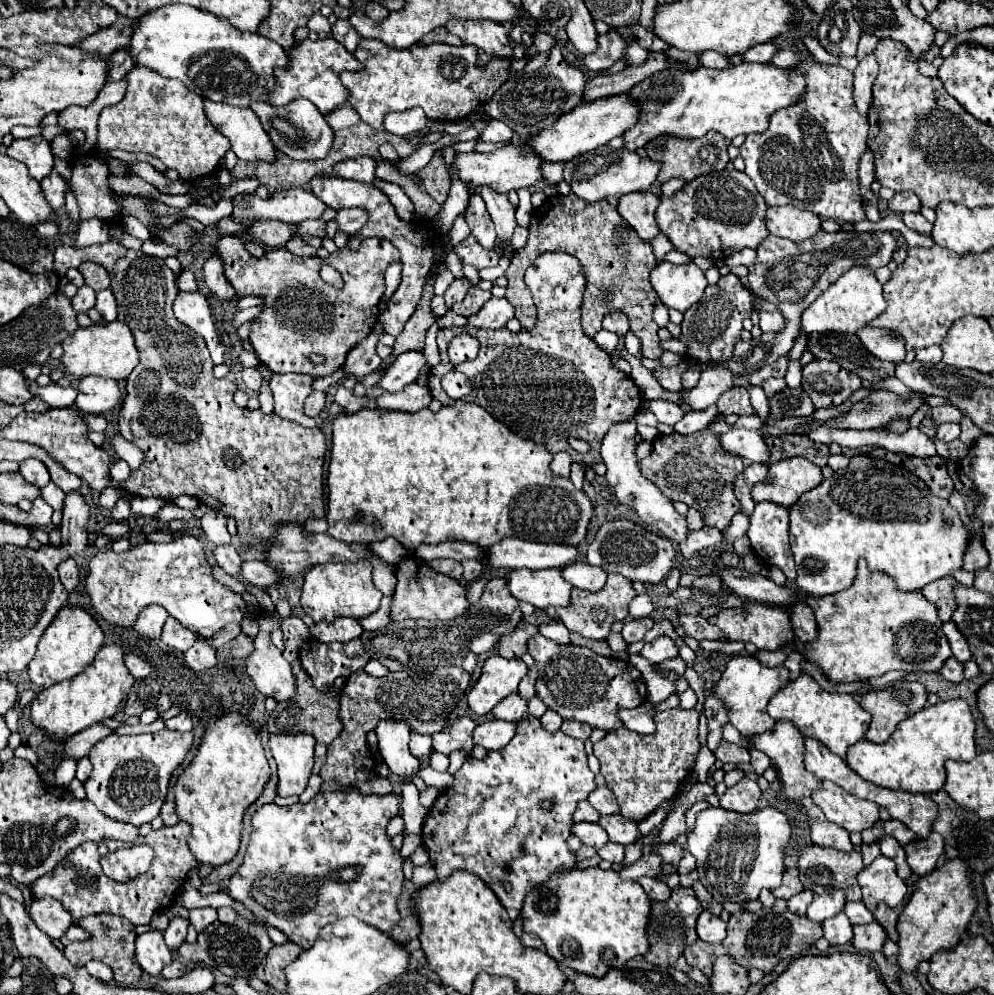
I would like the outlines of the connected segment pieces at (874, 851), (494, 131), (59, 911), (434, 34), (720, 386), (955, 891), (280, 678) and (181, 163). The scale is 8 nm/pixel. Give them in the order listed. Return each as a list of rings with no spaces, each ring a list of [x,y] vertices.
[[[862,843],[862,855],[864,855],[864,865],[868,865],[880,855],[880,847],[876,843]]]
[[[490,119],[490,121],[486,123],[486,129],[480,133],[480,137],[482,137],[482,141],[502,143],[502,141],[512,141],[512,139],[514,139],[514,133],[512,133],[512,129],[510,129],[506,123]]]
[[[52,897],[34,899],[28,913],[34,923],[38,923],[38,927],[46,931],[46,935],[50,935],[50,939],[60,939],[66,933],[66,927],[70,927],[72,923],[72,917],[64,909],[64,905]]]
[[[438,27],[436,31],[430,31],[422,41],[420,45],[426,47],[430,43],[446,43],[446,45],[462,45],[462,41],[458,37],[454,37],[452,33],[448,33],[444,27]]]
[[[712,367],[702,371],[698,385],[690,391],[680,391],[680,407],[702,411],[718,401],[718,397],[732,387],[734,373],[722,367]]]
[[[952,859],[934,869],[930,875],[924,875],[914,885],[914,891],[896,923],[900,947],[898,965],[904,973],[912,973],[918,967],[916,963],[928,961],[934,953],[958,945],[960,935],[966,931],[966,925],[976,909],[974,889],[966,871],[968,867],[962,859]]]
[[[270,609],[257,621],[262,627],[254,639],[254,651],[246,659],[246,673],[254,681],[256,689],[266,697],[274,697],[276,701],[292,699],[296,685],[292,667],[270,641],[270,631],[282,625],[282,617]]]
[[[134,67],[134,69],[126,75],[126,79],[128,79],[128,91],[126,91],[124,99],[122,99],[118,105],[114,105],[114,107],[104,107],[102,113],[100,113],[100,119],[98,119],[98,145],[100,145],[102,149],[122,149],[122,151],[132,151],[132,153],[134,153],[134,151],[150,153],[150,155],[158,157],[168,169],[176,169],[178,175],[180,175],[180,179],[186,181],[186,183],[194,183],[196,179],[214,173],[216,167],[220,165],[220,161],[224,159],[226,151],[230,149],[230,141],[228,141],[220,131],[216,131],[216,129],[212,127],[212,123],[206,119],[206,113],[204,113],[204,99],[202,99],[200,95],[192,93],[192,91],[186,91],[186,87],[184,87],[180,81],[176,81],[176,79],[166,79],[166,77],[158,75],[156,71],[150,71],[148,67]]]

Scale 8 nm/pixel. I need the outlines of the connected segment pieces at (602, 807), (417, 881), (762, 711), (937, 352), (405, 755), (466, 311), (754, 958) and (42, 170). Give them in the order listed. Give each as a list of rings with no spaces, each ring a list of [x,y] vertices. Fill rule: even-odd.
[[[596,787],[596,791],[590,793],[588,801],[590,801],[590,805],[596,811],[600,811],[600,815],[614,815],[614,813],[618,813],[616,797],[614,797],[614,793],[608,787]]]
[[[431,863],[413,868],[411,881],[417,889],[437,879],[436,871]]]
[[[740,653],[726,663],[726,669],[720,681],[712,687],[712,693],[730,707],[730,723],[750,741],[752,735],[774,729],[774,719],[770,719],[770,715],[766,713],[766,707],[768,707],[768,701],[774,697],[774,693],[778,693],[790,681],[788,677],[790,677],[790,671],[784,665],[766,667],[754,655]]]
[[[940,345],[918,349],[916,351],[916,359],[924,361],[924,363],[938,363],[942,359],[942,349],[940,349]]]
[[[380,719],[376,735],[378,735],[378,751],[394,775],[412,777],[418,773],[420,763],[408,751],[410,727],[404,721]]]
[[[472,287],[472,289],[468,291],[468,295],[464,297],[464,301],[454,303],[454,307],[450,307],[450,309],[452,309],[454,313],[458,313],[458,315],[470,317],[470,315],[474,315],[474,313],[480,311],[480,307],[484,305],[486,299],[488,299],[486,293],[482,293],[478,287]]]
[[[776,899],[772,909],[760,909],[758,913],[748,911],[736,911],[728,919],[728,937],[722,943],[702,943],[696,941],[692,947],[684,951],[684,957],[688,965],[698,967],[706,977],[712,975],[714,959],[720,955],[730,955],[736,963],[742,963],[748,967],[756,967],[764,973],[770,973],[782,959],[794,959],[802,955],[806,949],[810,949],[816,939],[822,937],[820,923],[810,923],[806,915],[798,917],[788,911],[784,899]]]
[[[42,135],[28,139],[14,139],[14,143],[6,151],[8,157],[24,163],[30,171],[30,177],[42,181],[54,167],[54,159],[50,153],[50,143],[42,139]]]

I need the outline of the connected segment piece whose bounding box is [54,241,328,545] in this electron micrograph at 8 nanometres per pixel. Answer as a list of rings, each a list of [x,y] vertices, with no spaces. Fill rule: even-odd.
[[[112,241],[86,249],[60,245],[54,251],[54,271],[60,277],[70,267],[78,267],[84,261],[100,263],[110,273],[110,287],[120,311],[118,321],[130,327],[140,357],[140,363],[126,379],[128,395],[124,397],[118,415],[118,431],[126,441],[140,447],[146,453],[146,459],[140,469],[132,471],[124,483],[112,481],[112,485],[126,489],[130,495],[162,497],[168,501],[174,501],[178,495],[186,493],[224,513],[226,517],[234,517],[238,533],[252,535],[262,545],[270,545],[274,541],[274,525],[278,523],[304,523],[308,517],[324,517],[326,511],[322,501],[322,467],[328,451],[328,447],[324,449],[324,435],[320,433],[320,429],[298,427],[298,423],[278,419],[278,415],[242,409],[234,403],[232,397],[238,389],[234,373],[216,379],[212,373],[214,363],[204,339],[174,319],[172,303],[178,295],[176,275],[164,265],[164,261],[144,255],[142,251],[124,249],[122,245],[116,245]],[[216,467],[218,477],[212,475]]]

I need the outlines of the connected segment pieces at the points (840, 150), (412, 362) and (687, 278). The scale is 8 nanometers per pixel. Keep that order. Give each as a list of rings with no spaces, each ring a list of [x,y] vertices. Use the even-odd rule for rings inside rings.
[[[796,43],[794,51],[808,57],[798,65],[806,75],[806,93],[792,107],[776,111],[764,133],[746,137],[740,145],[740,155],[746,163],[744,171],[768,207],[794,205],[824,219],[830,217],[842,223],[864,221],[858,163],[868,151],[868,121],[854,107],[854,75],[842,67],[816,63],[804,43]]]
[[[406,351],[398,355],[390,365],[386,365],[378,381],[378,387],[382,387],[388,393],[398,393],[418,377],[424,365],[426,361],[424,361],[422,351]]]
[[[660,261],[650,273],[650,283],[666,307],[674,307],[682,313],[702,297],[708,285],[704,271],[692,261],[684,265]]]

